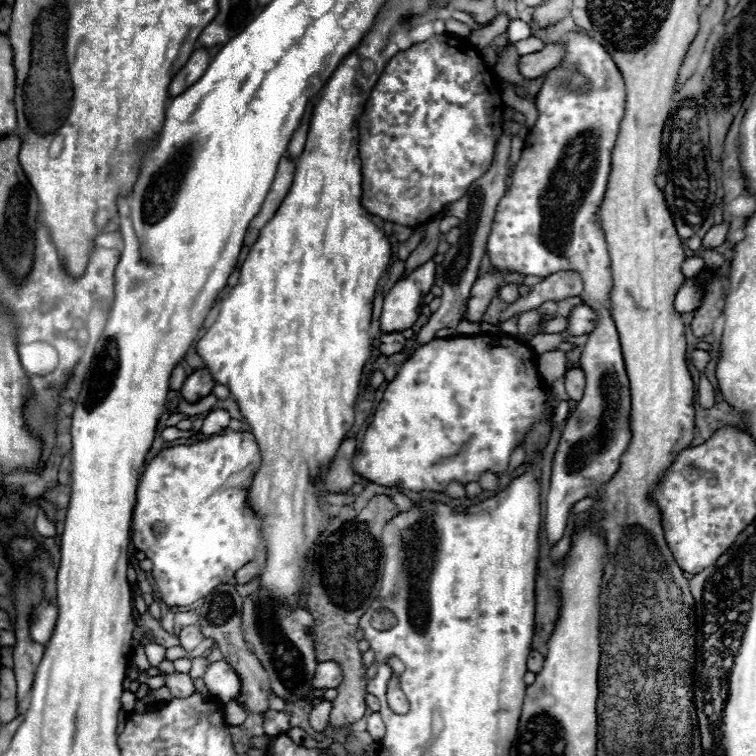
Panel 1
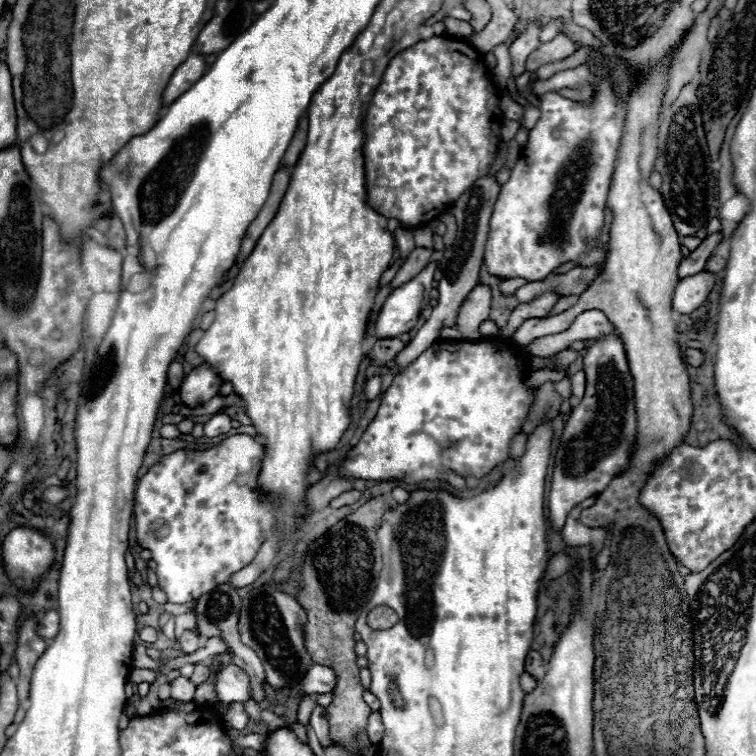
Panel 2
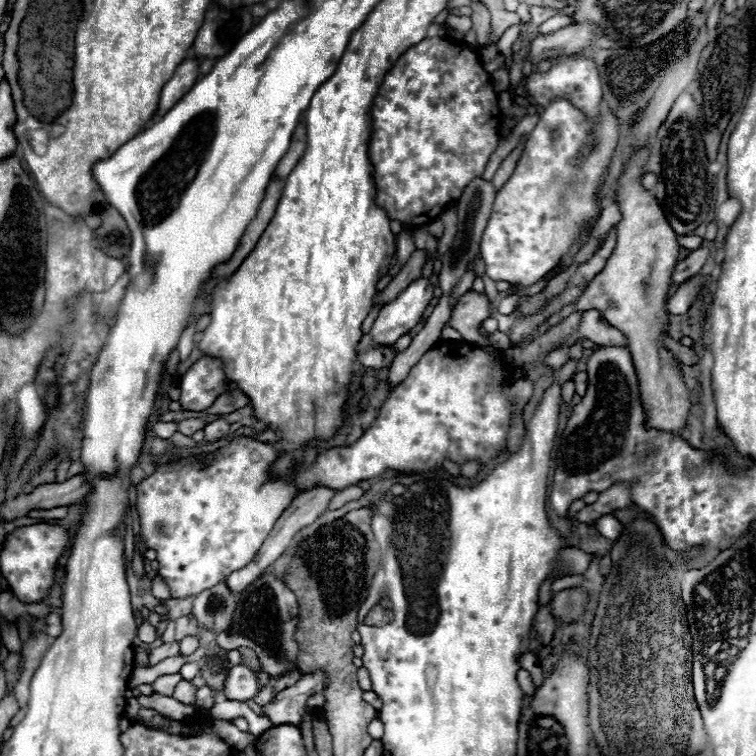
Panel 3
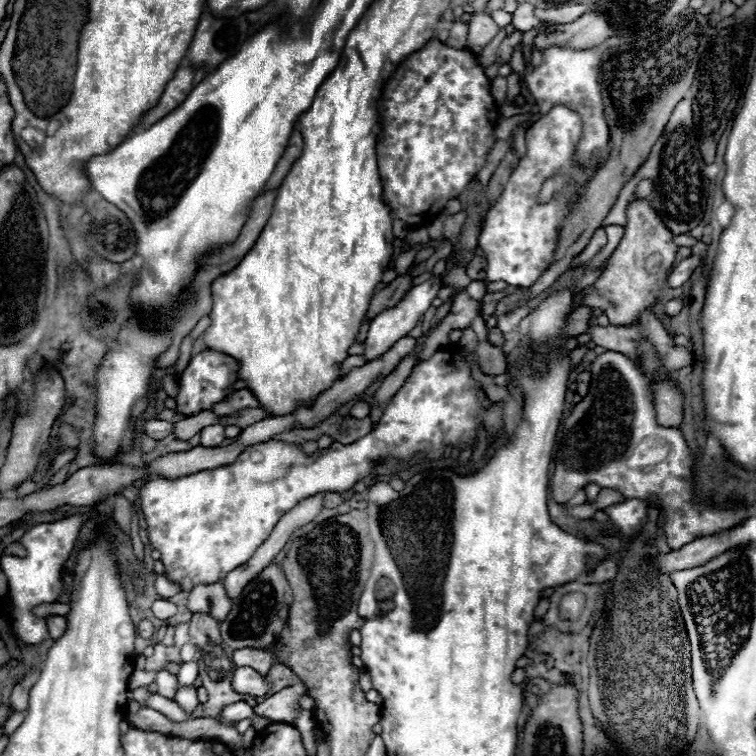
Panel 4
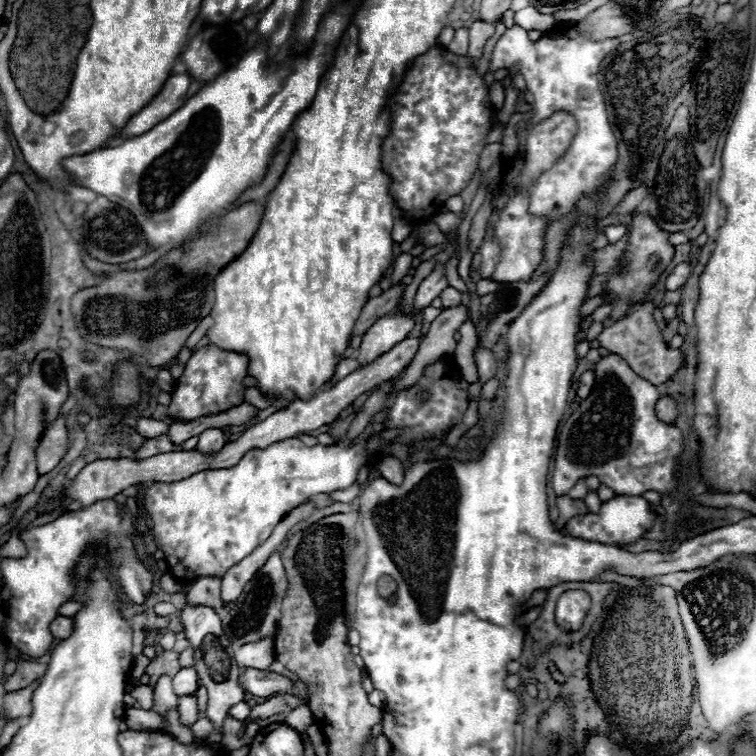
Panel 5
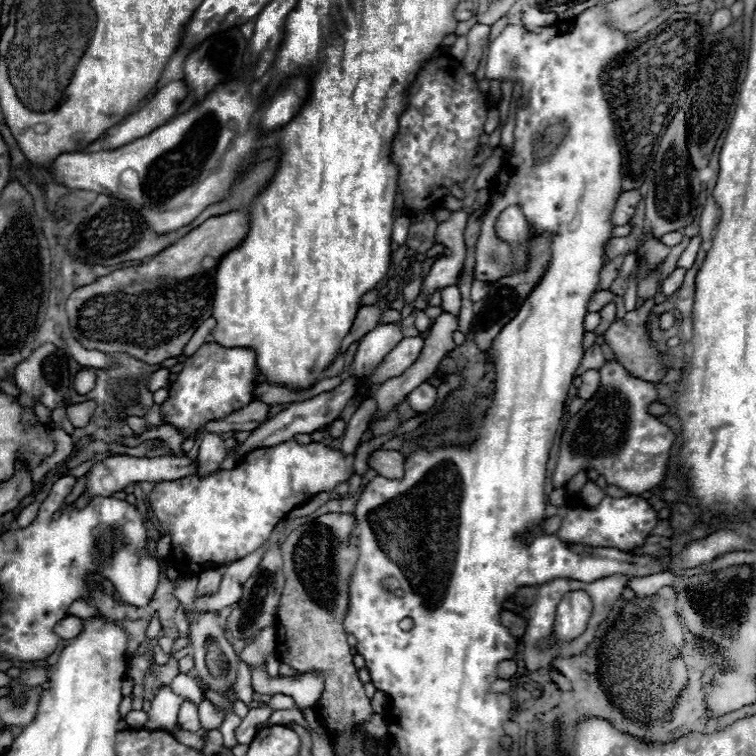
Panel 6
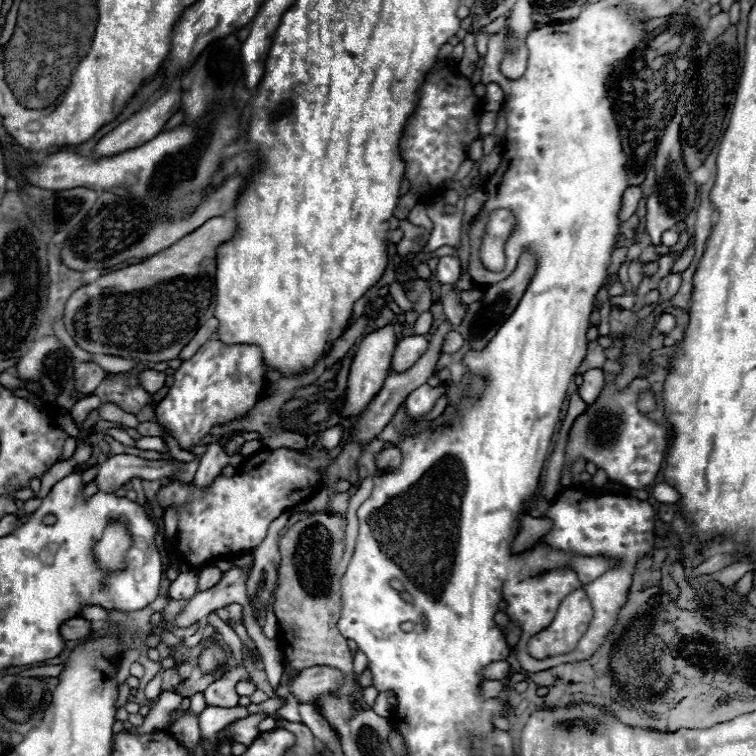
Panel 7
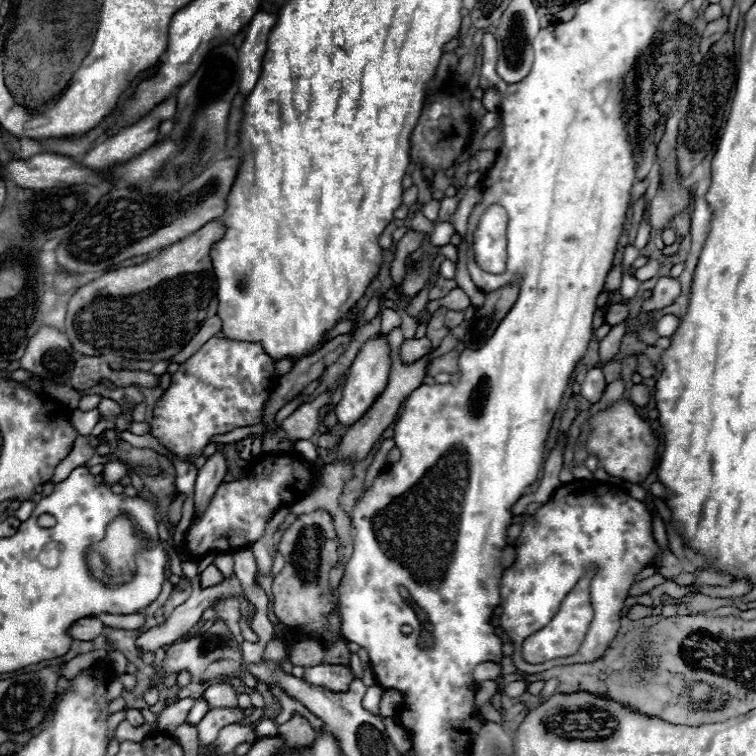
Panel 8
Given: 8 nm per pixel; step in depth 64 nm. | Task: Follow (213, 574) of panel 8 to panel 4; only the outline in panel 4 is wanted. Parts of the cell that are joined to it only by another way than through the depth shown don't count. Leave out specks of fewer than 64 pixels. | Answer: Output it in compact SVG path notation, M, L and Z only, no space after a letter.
M222 582L198 584L188 594L188 608L192 612L210 612L222 622L232 608L232 600L226 596Z

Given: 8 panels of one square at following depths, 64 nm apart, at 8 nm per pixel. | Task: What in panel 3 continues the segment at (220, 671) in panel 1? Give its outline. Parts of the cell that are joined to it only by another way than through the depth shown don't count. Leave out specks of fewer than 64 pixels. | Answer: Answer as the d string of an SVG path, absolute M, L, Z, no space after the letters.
M234 666L230 668L228 680L224 684L224 696L228 700L250 700L258 696L260 684L256 674L248 666Z

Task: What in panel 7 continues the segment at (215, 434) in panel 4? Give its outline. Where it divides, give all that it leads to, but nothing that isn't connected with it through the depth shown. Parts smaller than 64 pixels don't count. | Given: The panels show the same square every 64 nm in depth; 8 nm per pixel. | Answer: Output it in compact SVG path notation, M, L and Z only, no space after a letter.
M210 444L208 450L200 456L200 466L194 476L194 484L198 488L210 488L212 482L222 474L224 466L230 464L230 456L222 450L220 444Z

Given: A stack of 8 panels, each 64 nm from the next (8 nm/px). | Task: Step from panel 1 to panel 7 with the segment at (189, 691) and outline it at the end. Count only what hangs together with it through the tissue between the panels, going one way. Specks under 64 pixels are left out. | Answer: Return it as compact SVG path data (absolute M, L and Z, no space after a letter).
M190 710L170 728L170 732L188 752L194 754L194 748L200 742L200 730L198 730L198 718L194 718Z

